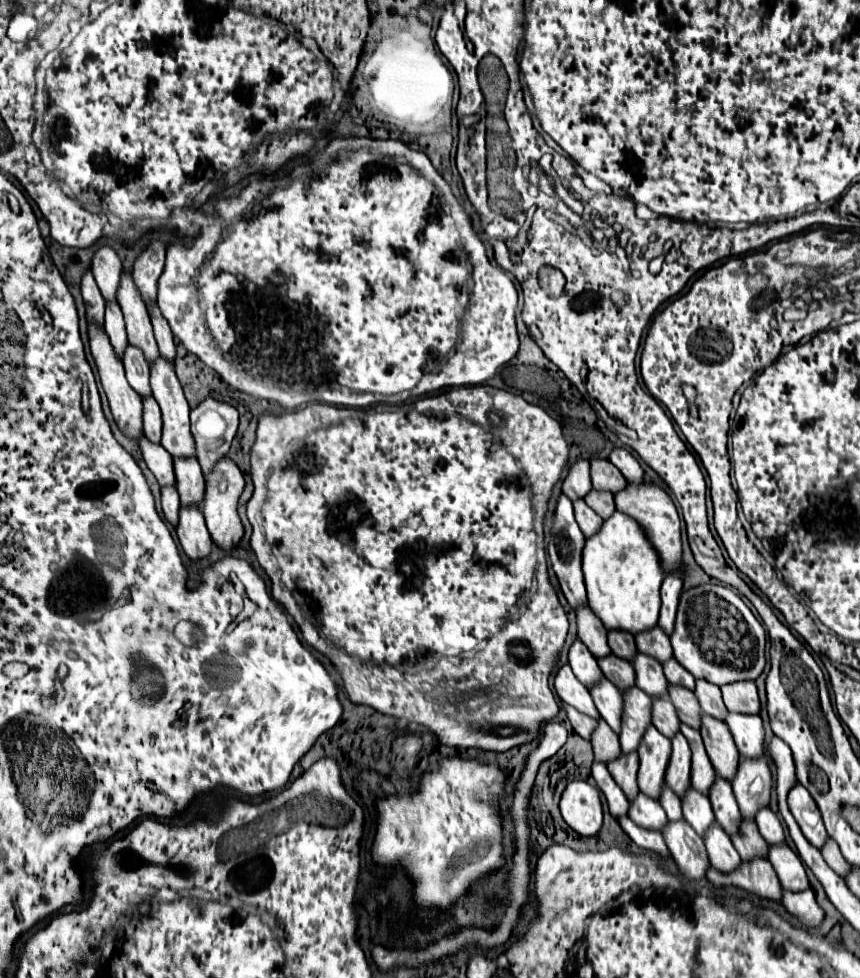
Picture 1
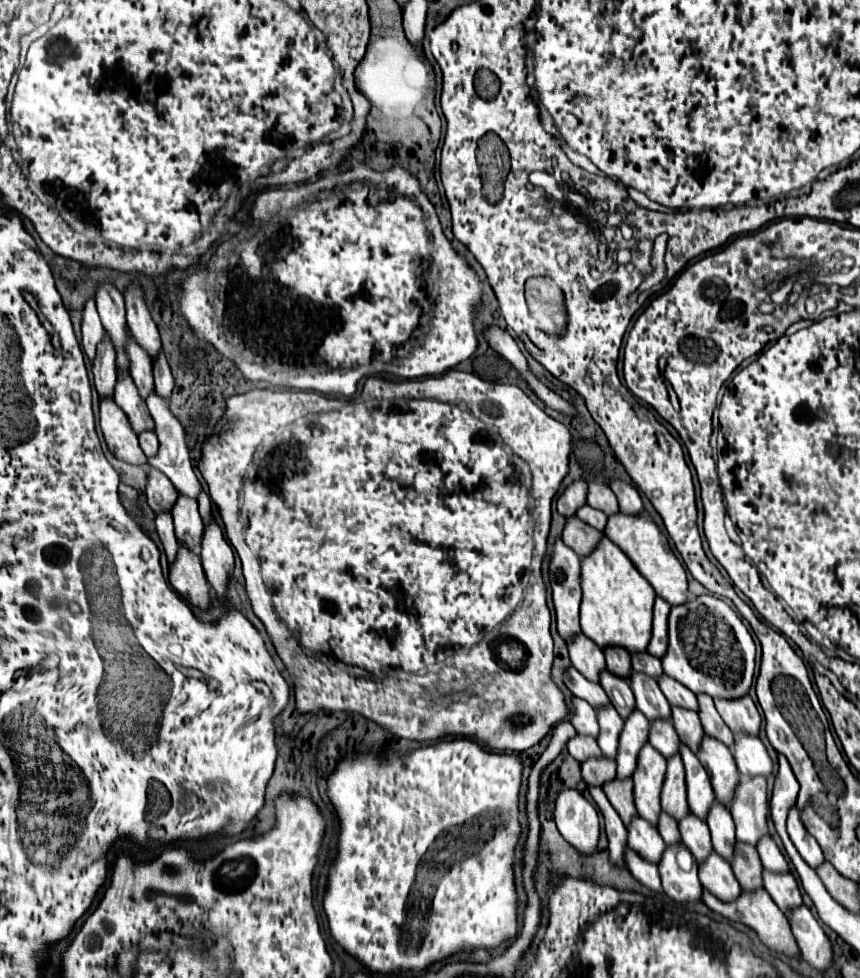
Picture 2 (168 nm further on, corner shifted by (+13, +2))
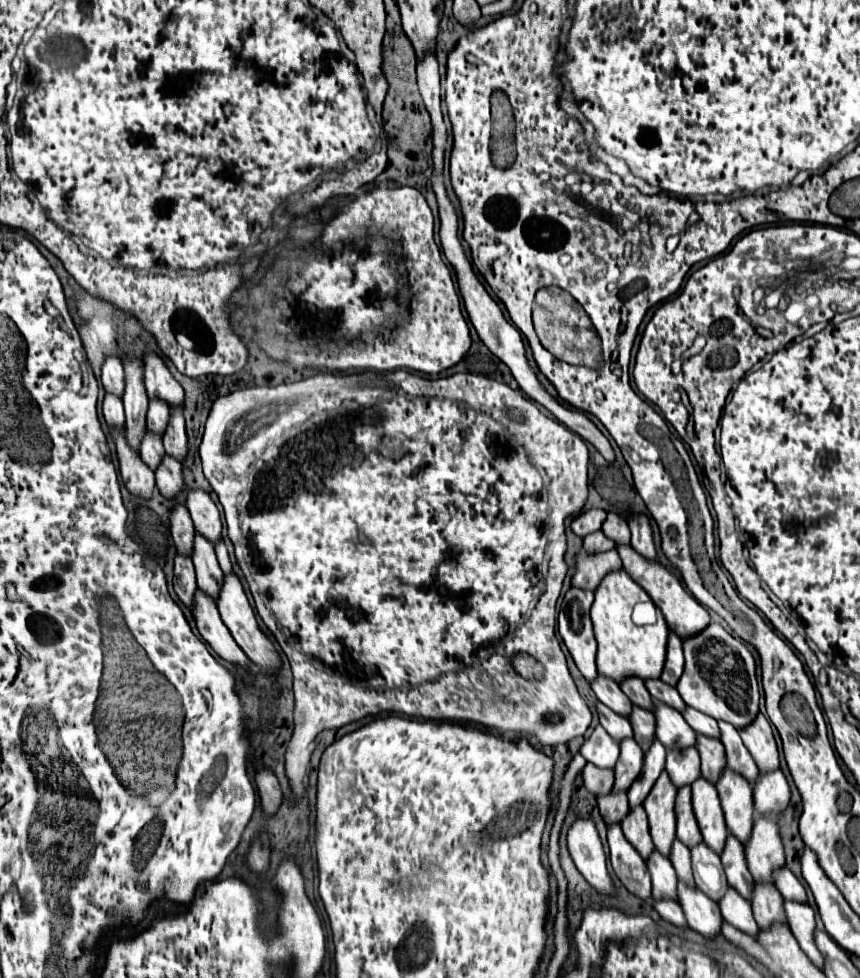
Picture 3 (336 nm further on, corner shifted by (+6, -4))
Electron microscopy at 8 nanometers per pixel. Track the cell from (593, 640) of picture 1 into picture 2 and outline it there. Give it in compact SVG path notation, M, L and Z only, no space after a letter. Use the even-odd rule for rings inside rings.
M581 633L581 637L575 637L575 641L569 643L569 655L573 667L583 673L585 679L599 683L599 673L605 669L605 655L593 641Z

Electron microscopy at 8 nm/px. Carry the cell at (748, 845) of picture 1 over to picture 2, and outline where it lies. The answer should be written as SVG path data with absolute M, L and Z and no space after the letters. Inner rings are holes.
M737 843L731 867L745 893L753 893L755 889L763 887L763 877L761 877L763 865L755 847L747 843Z

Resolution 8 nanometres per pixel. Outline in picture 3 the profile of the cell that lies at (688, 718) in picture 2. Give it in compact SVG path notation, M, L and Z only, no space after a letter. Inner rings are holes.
M696 735L696 749L698 749L700 759L702 759L704 779L716 783L722 767L726 765L724 745L720 743L720 739L710 739L710 737L704 737L704 735Z

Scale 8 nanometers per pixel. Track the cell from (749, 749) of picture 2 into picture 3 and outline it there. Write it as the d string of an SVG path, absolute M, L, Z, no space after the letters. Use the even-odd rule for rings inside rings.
M782 769L760 773L754 781L754 809L756 813L780 815L790 801L790 787Z

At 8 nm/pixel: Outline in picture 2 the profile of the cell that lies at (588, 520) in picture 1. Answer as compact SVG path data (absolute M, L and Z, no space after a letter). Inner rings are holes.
M577 517L567 519L567 525L563 529L561 541L571 547L579 557L587 557L589 553L593 553L593 549L601 543L603 533L597 529L591 529L587 523L579 521Z

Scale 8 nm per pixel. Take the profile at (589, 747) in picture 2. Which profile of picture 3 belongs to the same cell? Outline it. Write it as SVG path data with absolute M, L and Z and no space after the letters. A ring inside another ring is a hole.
M586 763L584 771L582 771L582 777L584 777L584 785L590 793L598 795L598 793L608 793L614 785L614 771L612 769L600 769L600 767L594 767L592 763Z

